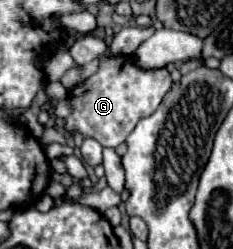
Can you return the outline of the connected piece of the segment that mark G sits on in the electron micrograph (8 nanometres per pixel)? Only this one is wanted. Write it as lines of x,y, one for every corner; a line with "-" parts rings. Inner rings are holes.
109,54
101,58
95,74
75,84
67,92
67,100
71,104
71,114
65,118
65,130
69,134
81,132
83,138
97,140
103,148
117,148
129,132
135,128
137,120
151,116
161,104
165,92
169,92
173,80
167,68
145,70
139,68
133,56
115,56

